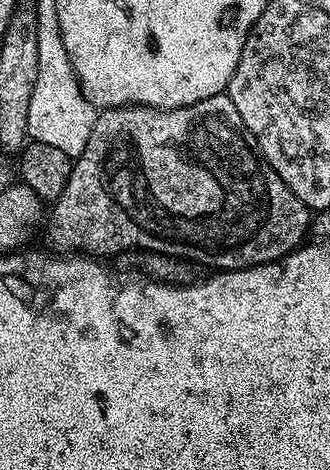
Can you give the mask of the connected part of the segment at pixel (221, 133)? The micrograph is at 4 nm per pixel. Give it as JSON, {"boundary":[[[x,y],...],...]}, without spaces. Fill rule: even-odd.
{"boundary":[[[228,94],[203,98],[203,102],[195,102],[182,108],[106,108],[97,117],[91,130],[91,138],[83,150],[76,156],[71,170],[71,178],[67,178],[67,186],[63,194],[52,201],[53,213],[49,216],[49,240],[52,247],[61,254],[88,254],[94,258],[106,258],[112,252],[121,252],[124,248],[137,248],[145,252],[159,252],[162,256],[176,256],[194,265],[206,264],[209,270],[232,270],[234,268],[255,268],[258,264],[270,264],[289,255],[306,239],[311,228],[311,209],[273,172],[273,168],[257,151],[257,141],[243,126],[243,118],[239,118],[239,110],[235,110],[235,102],[231,102]]]}

